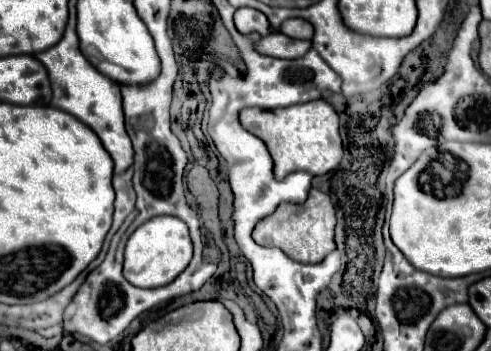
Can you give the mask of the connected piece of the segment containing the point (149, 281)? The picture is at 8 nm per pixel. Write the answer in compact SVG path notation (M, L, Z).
M157 216L141 224L125 244L123 258L123 276L127 282L139 288L159 288L163 284L173 282L185 266L191 262L193 244L189 238L189 230L185 222L173 216Z

